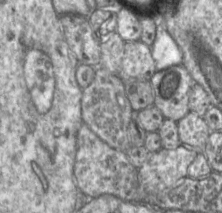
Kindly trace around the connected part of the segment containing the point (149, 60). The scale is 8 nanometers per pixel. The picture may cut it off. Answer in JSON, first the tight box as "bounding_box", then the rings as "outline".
{"bounding_box":[118,41,156,81],"outline":[[[141,41],[125,42],[118,76],[123,81],[150,80],[156,72],[151,47]]]}

